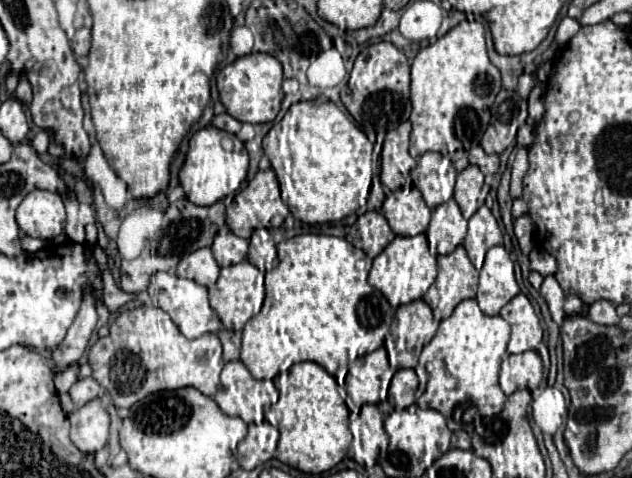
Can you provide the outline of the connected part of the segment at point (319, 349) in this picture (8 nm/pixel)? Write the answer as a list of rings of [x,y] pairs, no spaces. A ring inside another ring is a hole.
[[[307,233],[281,241],[277,245],[279,265],[265,273],[265,299],[261,311],[247,321],[243,327],[243,349],[241,361],[255,379],[273,379],[281,371],[287,371],[293,363],[313,361],[325,367],[339,385],[339,395],[347,398],[345,381],[349,369],[340,368],[355,357],[367,355],[383,347],[385,335],[393,321],[393,309],[381,291],[367,283],[367,273],[371,269],[371,259],[355,249],[344,238],[326,234]]]

